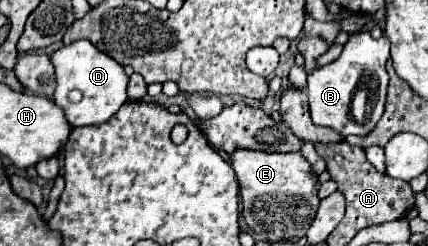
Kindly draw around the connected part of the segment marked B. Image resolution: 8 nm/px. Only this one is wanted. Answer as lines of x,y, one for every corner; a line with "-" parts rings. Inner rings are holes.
360,30
350,36
346,42
342,54
330,62
328,66
316,68
312,74
308,74
308,102
310,102
310,114
312,122
316,126
328,126
344,136
348,134
358,134
364,136
368,130
376,126
384,112
384,100
386,100
386,86
388,86
388,74
386,74
386,60
390,58
390,40
386,36
382,38
372,38
368,30
-
362,76
376,76
376,86
366,84
366,114
360,120
352,112
352,100
354,94
360,88

